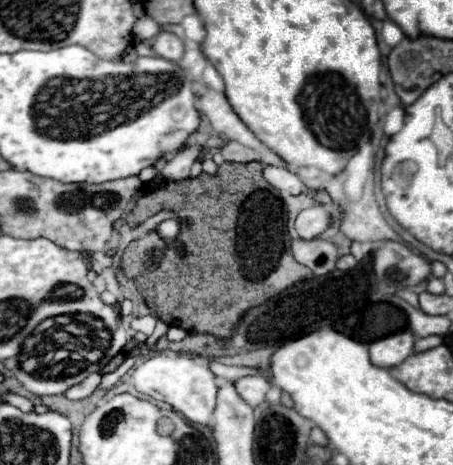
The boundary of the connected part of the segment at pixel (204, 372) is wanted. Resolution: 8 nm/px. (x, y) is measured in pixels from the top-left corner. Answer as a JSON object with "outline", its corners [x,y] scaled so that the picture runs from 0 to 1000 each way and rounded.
{"outline":[[[351,759],[298,789],[289,824],[307,845],[373,867],[386,884],[408,892],[417,910],[439,910],[439,914],[466,910],[466,888],[475,880],[475,849],[479,849],[479,815],[453,781],[413,763]]]}

